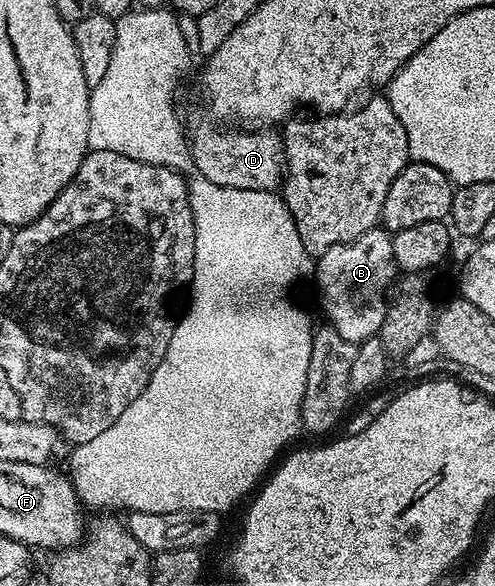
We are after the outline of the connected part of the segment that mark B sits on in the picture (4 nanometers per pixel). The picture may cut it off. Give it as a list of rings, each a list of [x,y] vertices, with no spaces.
[[[382,227],[365,231],[349,243],[329,247],[318,254],[313,269],[319,305],[328,317],[330,328],[349,339],[356,347],[371,337],[378,337],[383,322],[385,298],[397,280],[392,234]]]

